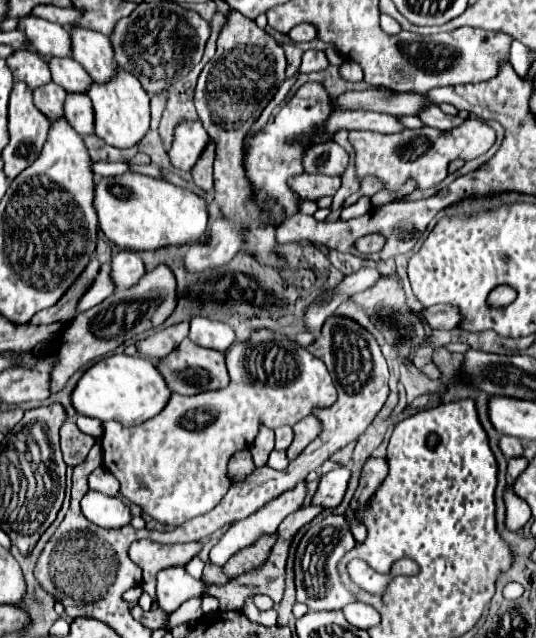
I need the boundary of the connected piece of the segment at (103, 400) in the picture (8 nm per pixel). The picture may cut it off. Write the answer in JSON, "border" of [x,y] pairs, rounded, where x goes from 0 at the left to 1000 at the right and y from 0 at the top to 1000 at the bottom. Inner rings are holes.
{"border":[[[211,555],[177,567],[144,599],[132,614],[132,636],[166,655],[181,655],[188,661],[215,658],[233,668],[263,665],[308,639],[319,611],[308,605],[289,567],[271,564],[263,558],[233,558]]]}

